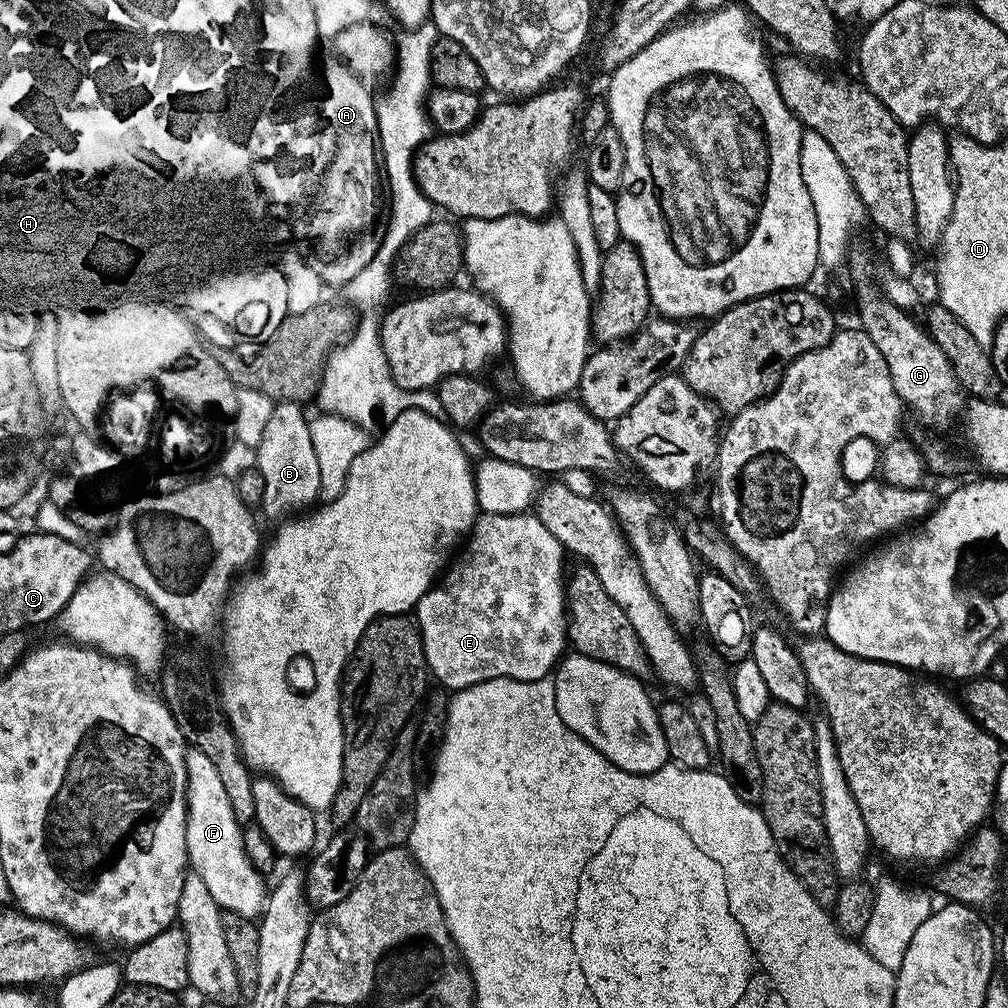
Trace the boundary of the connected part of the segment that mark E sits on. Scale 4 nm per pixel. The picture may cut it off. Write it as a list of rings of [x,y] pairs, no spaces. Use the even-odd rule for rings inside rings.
[[[521,514],[519,516],[485,516],[481,515],[477,519],[470,535],[467,537],[468,557],[464,560],[464,565],[460,568],[460,573],[456,576],[456,581],[449,586],[445,592],[433,590],[420,601],[418,613],[420,612],[420,624],[418,631],[424,643],[424,653],[428,663],[429,673],[444,688],[452,688],[453,693],[476,690],[479,684],[488,684],[491,680],[517,680],[517,685],[532,686],[543,676],[548,676],[561,663],[560,655],[564,652],[564,647],[569,647],[568,621],[570,619],[566,607],[566,568],[564,572],[564,559],[566,553],[564,547],[542,526],[542,522],[535,514]]]

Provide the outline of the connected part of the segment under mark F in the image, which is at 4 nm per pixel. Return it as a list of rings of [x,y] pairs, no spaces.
[[[189,751],[188,762],[188,862],[191,871],[214,894],[214,902],[228,914],[249,922],[263,917],[266,909],[264,880],[256,873],[244,849],[242,825],[234,818],[230,798],[210,758],[201,752]]]

